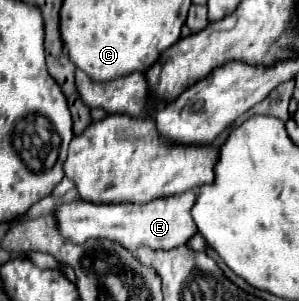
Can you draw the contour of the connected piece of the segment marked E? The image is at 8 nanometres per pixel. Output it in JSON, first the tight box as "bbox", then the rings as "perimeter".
{"bbox":[54,191,196,253],"perimeter":[[[186,191],[184,195],[172,195],[164,199],[154,199],[150,203],[88,203],[82,197],[60,205],[54,213],[58,231],[64,239],[72,243],[86,243],[88,239],[110,239],[130,253],[140,247],[148,249],[174,249],[186,245],[196,233],[196,225],[190,217],[190,209],[196,201],[196,191]]]}

